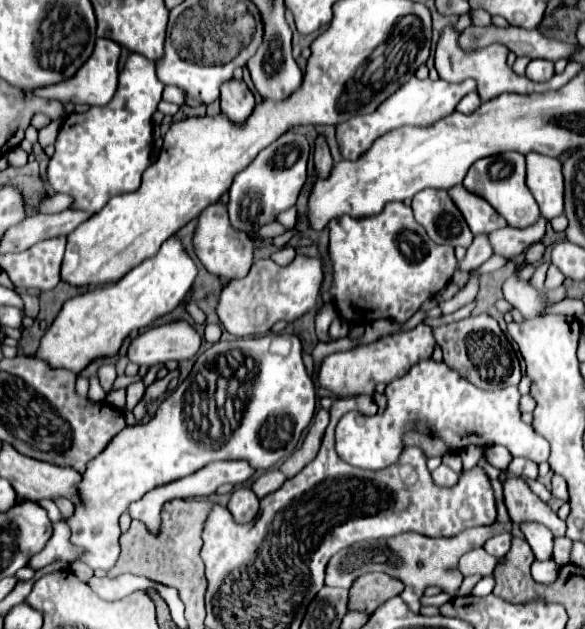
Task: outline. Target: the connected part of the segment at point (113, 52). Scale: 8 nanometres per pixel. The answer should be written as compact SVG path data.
M97 38L93 54L89 60L75 72L75 76L51 84L47 88L35 88L31 94L37 98L49 98L49 100L59 100L59 102L71 102L71 104L89 104L89 106L105 106L111 102L113 94L117 92L117 62L119 62L121 46L107 40L107 38Z

